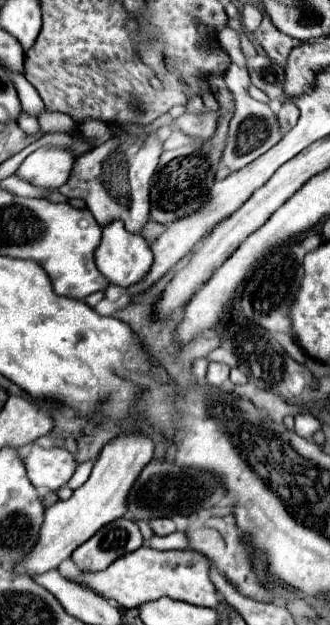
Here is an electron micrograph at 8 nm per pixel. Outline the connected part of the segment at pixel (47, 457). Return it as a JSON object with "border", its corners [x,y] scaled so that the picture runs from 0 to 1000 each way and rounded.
{"border":[[[100,712],[94,725],[76,731],[76,747],[88,770],[112,782],[167,786],[203,776],[203,770],[233,750],[233,734],[185,715],[130,718],[118,712]]]}

